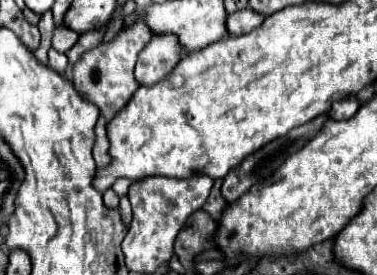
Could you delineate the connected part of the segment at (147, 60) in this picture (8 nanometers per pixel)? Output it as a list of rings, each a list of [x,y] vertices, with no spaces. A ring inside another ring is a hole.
[[[152,34],[150,42],[138,54],[134,76],[140,84],[152,86],[166,78],[184,56],[186,52],[174,34]]]

